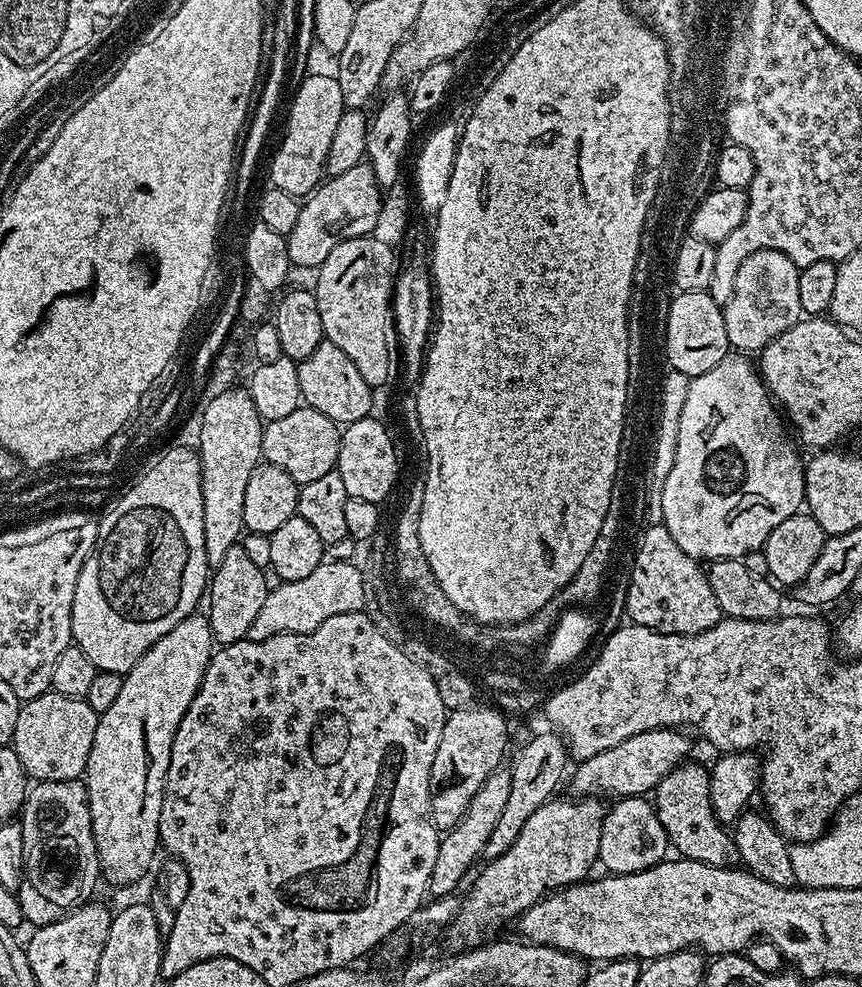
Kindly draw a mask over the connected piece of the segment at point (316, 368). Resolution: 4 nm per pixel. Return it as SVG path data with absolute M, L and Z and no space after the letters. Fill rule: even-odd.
M324 339L310 354L310 358L299 361L296 365L298 370L298 386L300 387L301 401L307 407L318 410L318 414L326 414L335 424L347 426L366 418L369 410L372 409L375 395L374 390L362 378L358 366L334 346L334 342Z

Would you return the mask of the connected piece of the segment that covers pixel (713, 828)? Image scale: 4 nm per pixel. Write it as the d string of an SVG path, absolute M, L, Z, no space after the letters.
M685 762L671 768L665 776L656 783L654 803L658 822L668 835L668 843L676 848L681 857L686 860L701 860L703 864L719 868L734 868L740 864L740 855L734 846L729 829L718 822L710 802L709 769L700 764Z

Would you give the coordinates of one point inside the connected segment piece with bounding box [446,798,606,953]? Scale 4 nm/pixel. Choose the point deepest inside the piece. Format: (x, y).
(559, 844)

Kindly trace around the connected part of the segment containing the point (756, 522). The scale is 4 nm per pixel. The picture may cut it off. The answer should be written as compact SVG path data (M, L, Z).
M729 354L714 370L689 379L686 406L682 406L682 418L678 422L674 466L670 466L670 478L666 478L662 490L666 530L670 530L674 542L678 542L686 554L701 562L738 560L747 552L763 549L770 530L797 515L806 504L805 461L800 461L785 417L774 403L757 365L748 360L751 359L744 354Z

